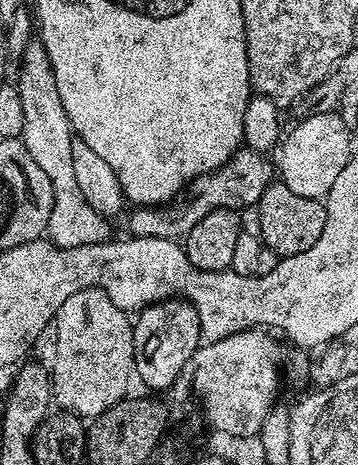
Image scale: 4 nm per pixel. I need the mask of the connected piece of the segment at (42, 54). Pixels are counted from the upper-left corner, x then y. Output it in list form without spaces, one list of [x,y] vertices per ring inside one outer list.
[[[37,39],[31,40],[25,46],[21,58],[21,81],[16,82],[19,95],[23,99],[25,119],[21,137],[31,159],[39,163],[39,168],[45,172],[47,179],[51,179],[53,188],[53,210],[47,230],[48,240],[60,249],[100,245],[110,240],[110,222],[92,210],[79,191],[72,158],[75,134],[73,124],[69,122],[69,116],[63,107],[63,99],[59,95],[57,79],[53,74],[53,58],[50,57],[48,48]]]

